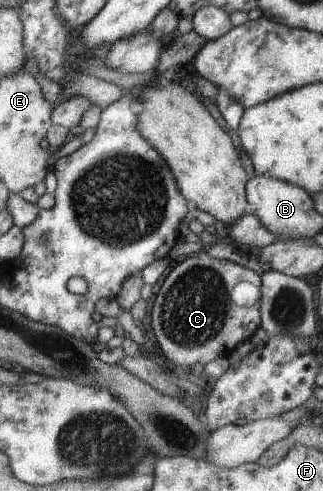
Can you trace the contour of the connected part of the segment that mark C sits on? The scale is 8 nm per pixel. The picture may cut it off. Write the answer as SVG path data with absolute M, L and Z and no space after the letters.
M207 249L200 250L197 254L178 263L164 280L161 292L156 295L155 308L152 309L151 314L152 327L165 356L177 365L190 367L201 363L204 366L216 358L227 358L238 344L244 340L250 340L255 330L261 328L262 304L261 302L239 304L237 300L233 300L235 288L243 282L253 284L257 290L261 288L261 276L257 272L233 262L217 260L211 257Z

